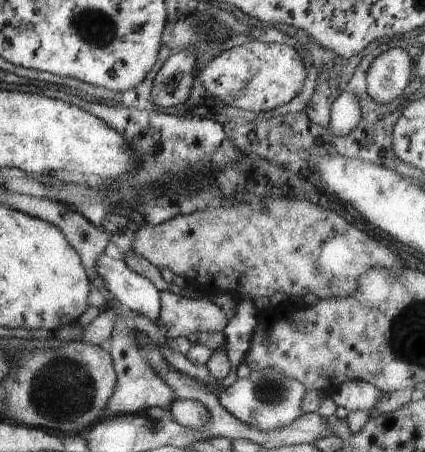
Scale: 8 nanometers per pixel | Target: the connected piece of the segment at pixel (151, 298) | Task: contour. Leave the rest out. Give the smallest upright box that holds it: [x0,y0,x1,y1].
[95,252,160,321]

